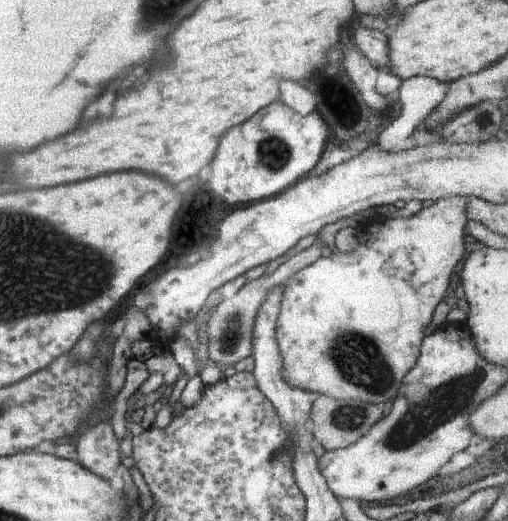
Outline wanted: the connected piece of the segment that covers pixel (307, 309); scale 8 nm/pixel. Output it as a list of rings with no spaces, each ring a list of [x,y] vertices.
[[[451,196],[437,200],[432,206],[421,208],[418,213],[407,219],[388,219],[374,214],[366,217],[364,222],[360,223],[356,250],[350,253],[339,251],[337,254],[331,254],[328,257],[320,257],[310,266],[293,274],[285,286],[281,298],[281,309],[277,318],[276,338],[283,360],[283,379],[292,386],[310,392],[312,396],[317,393],[335,399],[360,399],[375,405],[383,405],[385,402],[394,400],[402,384],[402,379],[416,364],[425,337],[424,330],[430,324],[438,300],[444,298],[446,290],[450,286],[450,276],[452,276],[456,264],[464,258],[464,255],[467,255],[464,249],[464,236],[468,234],[466,230],[467,222],[467,198],[463,196]]]

